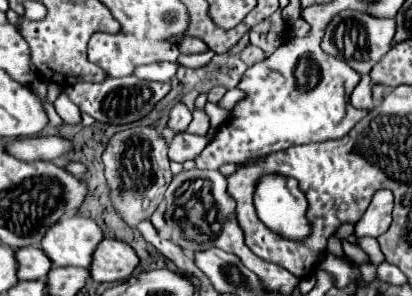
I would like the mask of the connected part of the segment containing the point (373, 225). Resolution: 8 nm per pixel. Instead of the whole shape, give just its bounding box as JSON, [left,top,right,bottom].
[356,190,394,236]

